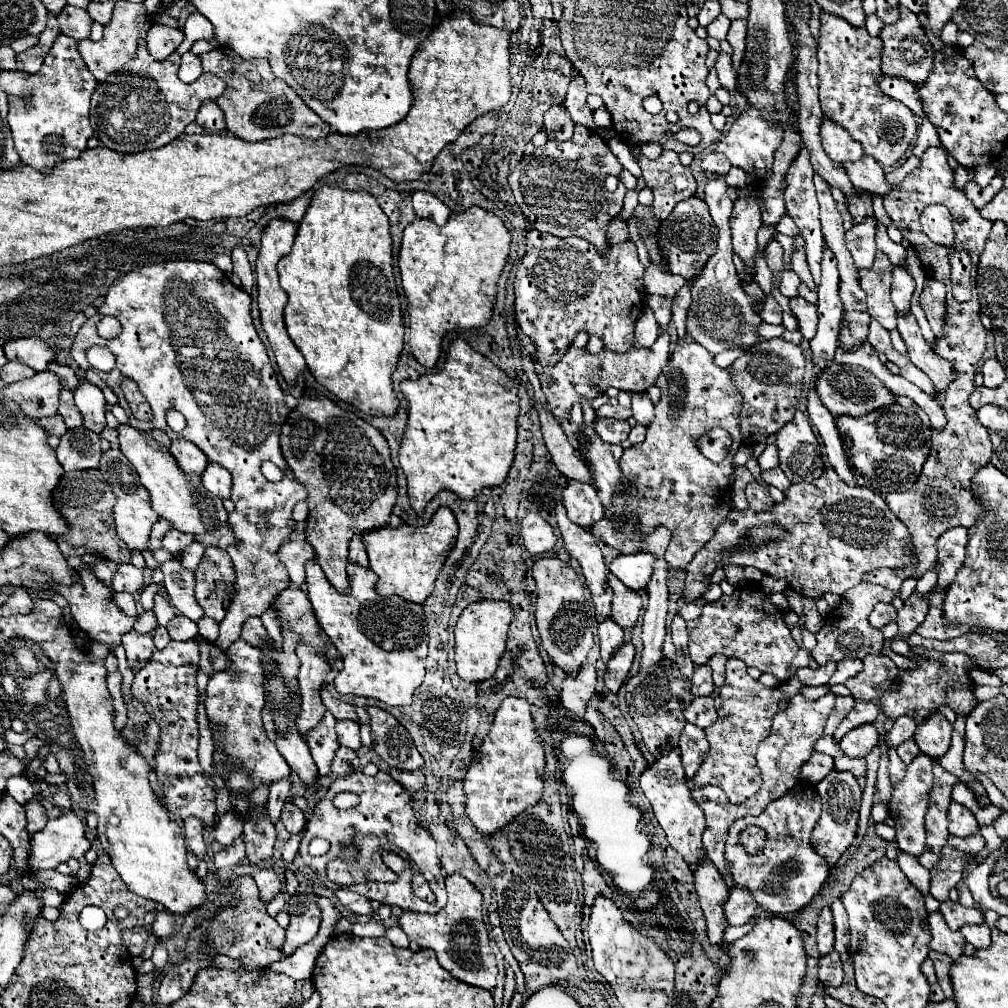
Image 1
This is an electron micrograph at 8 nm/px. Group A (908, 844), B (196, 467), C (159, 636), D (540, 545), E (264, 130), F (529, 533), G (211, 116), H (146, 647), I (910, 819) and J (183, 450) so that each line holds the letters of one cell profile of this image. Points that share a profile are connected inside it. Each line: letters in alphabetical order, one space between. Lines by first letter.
A I
B J
C
D F
E
G
H

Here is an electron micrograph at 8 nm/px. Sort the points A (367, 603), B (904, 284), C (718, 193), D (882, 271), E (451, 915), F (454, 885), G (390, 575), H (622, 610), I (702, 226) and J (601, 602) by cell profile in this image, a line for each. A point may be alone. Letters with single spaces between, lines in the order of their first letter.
A
B
C
D
E F
G
H
I
J

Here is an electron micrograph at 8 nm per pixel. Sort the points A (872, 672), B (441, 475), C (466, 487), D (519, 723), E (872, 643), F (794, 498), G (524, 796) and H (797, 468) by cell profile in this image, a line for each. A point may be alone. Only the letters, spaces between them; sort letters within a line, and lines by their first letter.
A
B C
D G
E
F
H

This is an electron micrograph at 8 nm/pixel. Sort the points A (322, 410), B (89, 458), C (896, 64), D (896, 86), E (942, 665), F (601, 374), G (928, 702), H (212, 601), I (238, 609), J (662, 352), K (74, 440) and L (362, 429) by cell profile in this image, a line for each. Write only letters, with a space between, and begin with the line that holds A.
A L
B K
C
D
E G
F J
H
I

